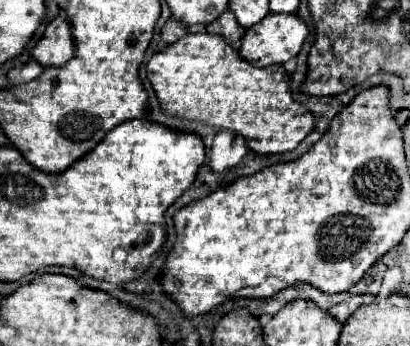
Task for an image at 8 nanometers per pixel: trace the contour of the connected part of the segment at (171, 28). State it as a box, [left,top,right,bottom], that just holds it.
[162,20,188,44]

